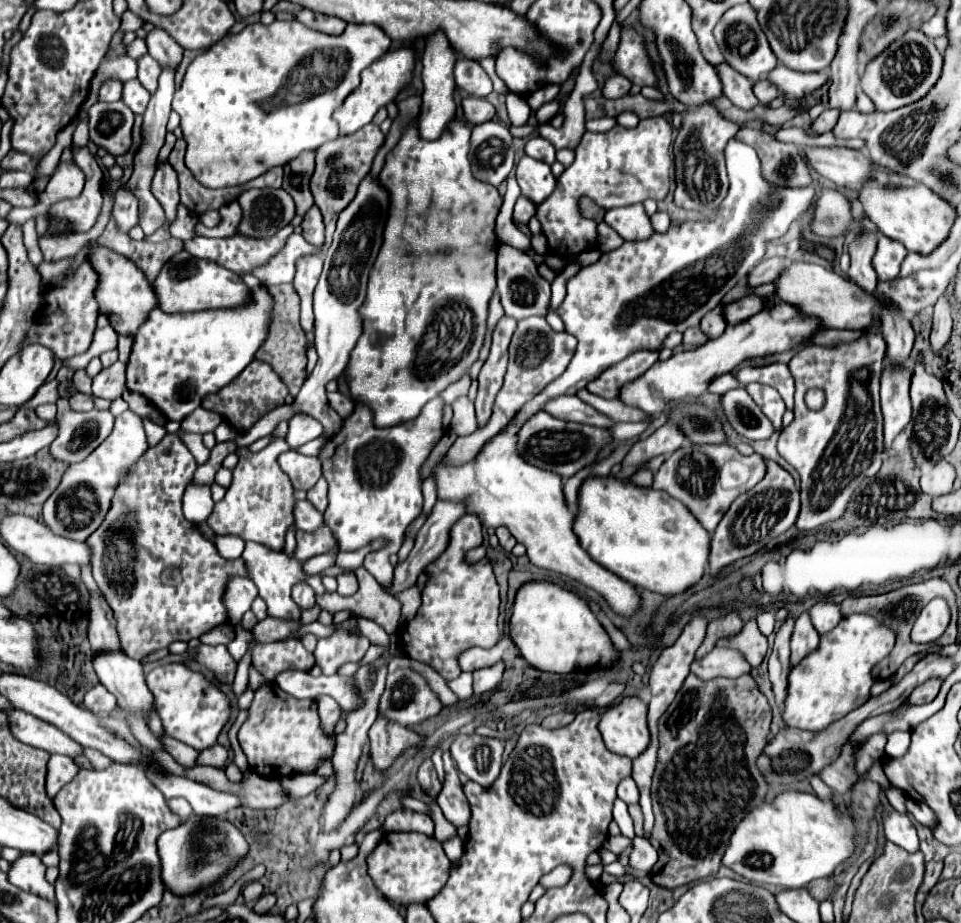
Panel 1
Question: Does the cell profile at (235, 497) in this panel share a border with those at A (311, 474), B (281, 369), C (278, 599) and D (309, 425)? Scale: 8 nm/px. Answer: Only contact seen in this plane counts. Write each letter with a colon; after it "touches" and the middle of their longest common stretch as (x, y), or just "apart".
A: touches (283, 470)
B: apart
C: touches (264, 544)
D: touches (287, 443)

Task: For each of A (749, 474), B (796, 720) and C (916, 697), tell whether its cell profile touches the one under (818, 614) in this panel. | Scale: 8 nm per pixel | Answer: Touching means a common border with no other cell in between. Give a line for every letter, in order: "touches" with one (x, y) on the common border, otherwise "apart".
A: apart
B: touches (833, 628)
C: apart

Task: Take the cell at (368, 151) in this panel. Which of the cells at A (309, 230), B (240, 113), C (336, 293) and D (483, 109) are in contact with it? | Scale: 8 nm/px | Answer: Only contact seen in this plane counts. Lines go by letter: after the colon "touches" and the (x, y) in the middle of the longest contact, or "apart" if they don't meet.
A: touches (323, 221)
B: touches (327, 142)
C: touches (345, 208)
D: apart

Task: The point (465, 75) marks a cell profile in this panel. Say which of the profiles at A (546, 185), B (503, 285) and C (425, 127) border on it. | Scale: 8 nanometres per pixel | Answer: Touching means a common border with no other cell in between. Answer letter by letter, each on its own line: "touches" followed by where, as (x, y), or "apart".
A: apart
B: apart
C: touches (453, 74)

